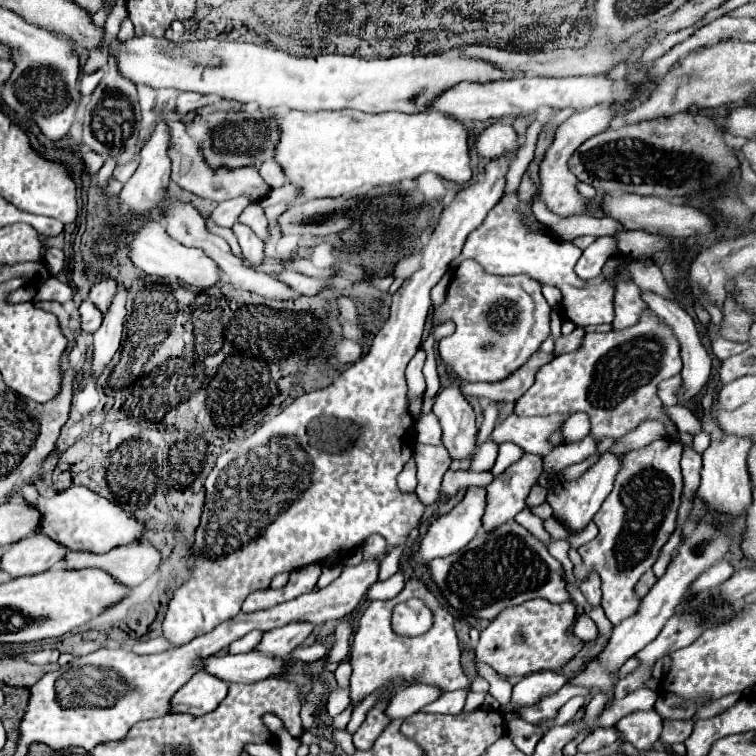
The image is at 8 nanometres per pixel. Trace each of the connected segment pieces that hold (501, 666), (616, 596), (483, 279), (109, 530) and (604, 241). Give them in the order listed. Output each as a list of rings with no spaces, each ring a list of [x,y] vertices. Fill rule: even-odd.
[[[536,598],[520,606],[506,608],[486,626],[486,630],[480,632],[476,660],[490,664],[506,678],[526,676],[540,670],[556,670],[582,648],[582,640],[578,640],[570,630],[574,622],[574,604],[550,604]]]
[[[654,440],[644,448],[632,450],[630,454],[624,456],[624,468],[618,472],[614,490],[610,496],[604,500],[602,508],[596,512],[594,522],[598,526],[598,536],[580,546],[578,552],[582,556],[582,566],[574,568],[574,576],[578,580],[584,580],[590,570],[596,570],[602,578],[602,608],[608,616],[608,620],[618,626],[626,616],[630,618],[632,614],[638,612],[640,598],[634,594],[634,586],[640,580],[640,576],[652,568],[656,562],[660,548],[668,542],[670,534],[676,528],[676,510],[680,506],[680,490],[682,490],[682,472],[680,472],[680,458],[682,458],[682,446],[676,440]]]
[[[472,259],[462,261],[462,264],[456,268],[454,278],[446,290],[444,304],[434,308],[432,320],[436,324],[454,322],[456,326],[454,334],[438,342],[438,352],[442,360],[450,364],[464,382],[496,382],[506,378],[510,372],[518,370],[550,334],[550,306],[542,296],[540,284],[536,280],[524,274],[518,274],[518,276],[482,274],[482,266]],[[486,342],[494,342],[494,346],[486,350]]]
[[[72,486],[68,490],[56,492],[56,496],[46,498],[38,496],[36,500],[24,500],[28,506],[34,506],[42,518],[38,530],[52,540],[72,548],[72,550],[90,550],[90,552],[108,552],[114,546],[124,546],[136,542],[142,536],[142,522],[134,520],[120,506],[108,502],[106,498],[94,494],[84,486]]]
[[[612,236],[598,238],[594,244],[590,244],[588,250],[584,250],[584,254],[580,256],[580,260],[576,264],[578,278],[582,278],[584,282],[598,278],[598,274],[602,272],[602,266],[606,264],[610,252],[614,252],[614,250],[616,250],[616,240]]]

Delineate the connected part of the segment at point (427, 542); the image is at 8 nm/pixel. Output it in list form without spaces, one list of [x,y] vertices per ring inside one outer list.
[[[470,486],[466,488],[466,494],[464,498],[448,512],[444,514],[442,518],[434,520],[426,538],[420,542],[420,548],[416,552],[416,558],[420,564],[426,564],[438,556],[448,556],[448,554],[454,554],[458,552],[462,546],[466,546],[474,536],[476,532],[480,530],[482,526],[482,514],[486,512],[486,490],[480,488],[480,486]]]

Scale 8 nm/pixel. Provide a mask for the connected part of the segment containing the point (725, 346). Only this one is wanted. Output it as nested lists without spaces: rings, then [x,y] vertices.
[[[718,338],[718,340],[712,344],[712,352],[716,354],[716,358],[718,358],[720,362],[724,362],[726,358],[730,358],[730,356],[734,356],[734,354],[744,352],[746,348],[748,348],[746,342],[730,342],[730,340],[726,340],[726,338]]]

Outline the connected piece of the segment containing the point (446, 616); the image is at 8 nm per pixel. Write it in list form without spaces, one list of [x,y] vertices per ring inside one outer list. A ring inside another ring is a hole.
[[[410,578],[406,582],[404,590],[392,600],[370,602],[370,606],[364,610],[364,614],[358,622],[358,630],[354,634],[354,642],[350,648],[348,662],[352,666],[352,678],[350,678],[351,703],[360,704],[364,696],[372,694],[374,690],[378,690],[382,686],[388,686],[384,690],[382,698],[372,706],[366,720],[362,722],[362,726],[354,734],[354,746],[358,750],[370,750],[372,744],[376,742],[376,738],[380,736],[380,732],[386,728],[386,724],[390,722],[390,718],[384,716],[386,698],[388,698],[390,690],[404,684],[406,680],[412,680],[416,684],[432,684],[432,686],[442,688],[444,692],[458,690],[458,688],[470,688],[470,680],[464,676],[464,672],[460,668],[460,646],[458,646],[456,632],[454,632],[454,616],[442,606],[442,602],[432,594],[432,590],[420,578]],[[408,598],[422,598],[432,608],[432,612],[434,612],[432,632],[426,632],[418,638],[400,638],[392,632],[392,628],[390,628],[392,608],[396,604],[408,600]]]

